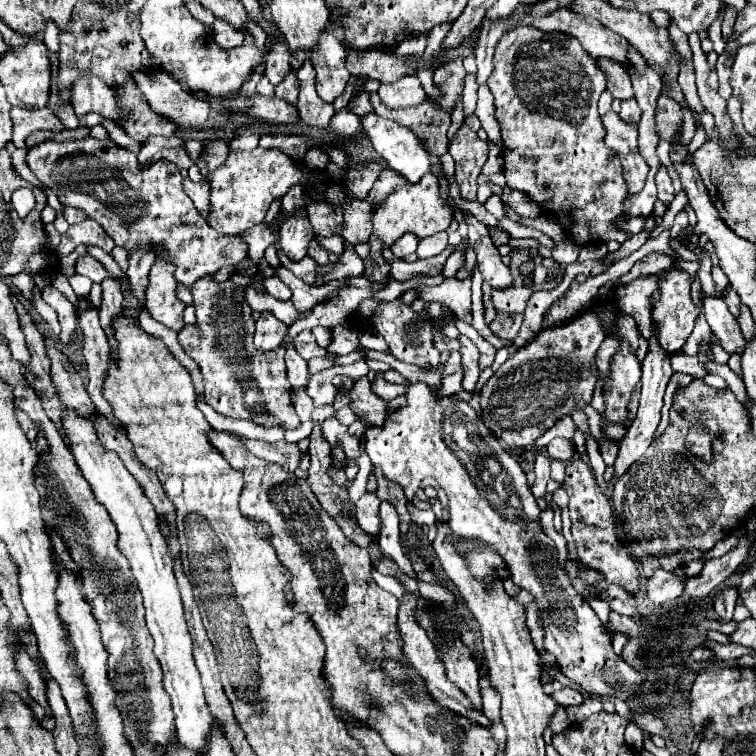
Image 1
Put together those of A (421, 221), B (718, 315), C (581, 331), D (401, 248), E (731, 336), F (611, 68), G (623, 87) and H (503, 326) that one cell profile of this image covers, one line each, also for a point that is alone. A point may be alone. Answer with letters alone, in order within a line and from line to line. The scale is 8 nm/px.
A
B E
C
D
F G
H

